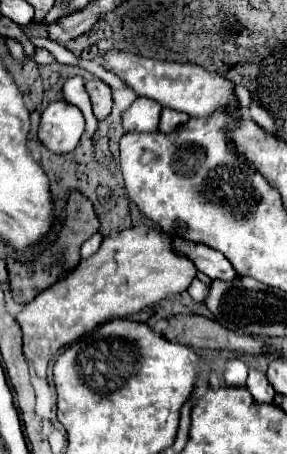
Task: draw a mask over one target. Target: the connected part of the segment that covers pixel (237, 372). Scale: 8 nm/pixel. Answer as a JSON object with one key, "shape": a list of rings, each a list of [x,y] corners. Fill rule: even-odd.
{"shape":[[[232,360],[228,366],[226,366],[226,384],[232,386],[232,388],[246,388],[246,378],[248,378],[248,368],[238,362],[238,360]]]}

